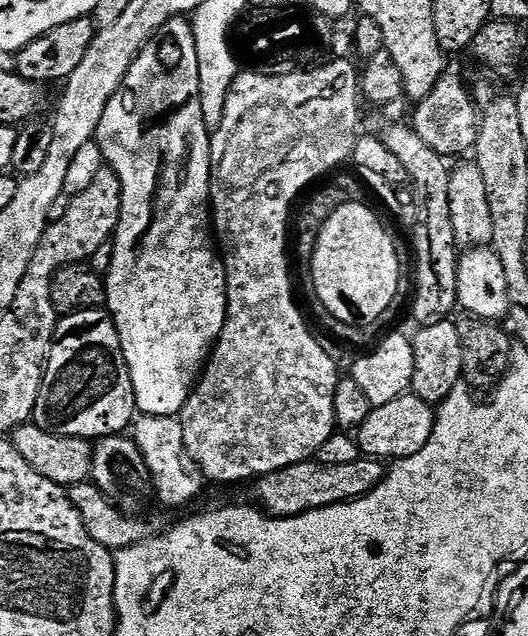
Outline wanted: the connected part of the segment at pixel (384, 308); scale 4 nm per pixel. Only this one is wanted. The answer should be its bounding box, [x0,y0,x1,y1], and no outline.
[310,201,400,328]

